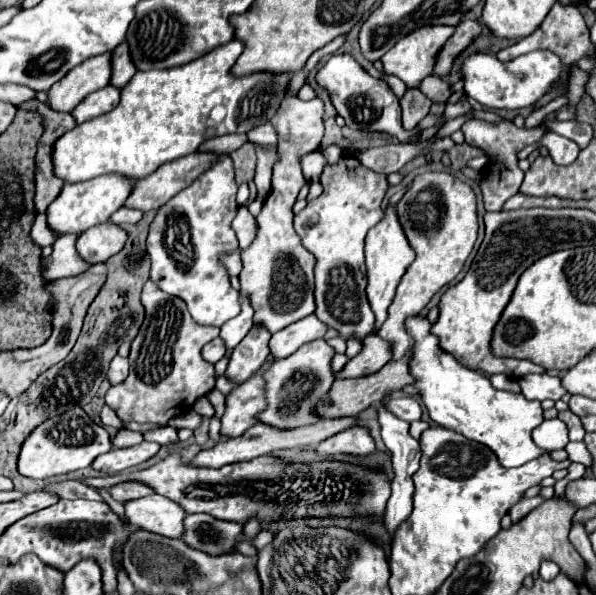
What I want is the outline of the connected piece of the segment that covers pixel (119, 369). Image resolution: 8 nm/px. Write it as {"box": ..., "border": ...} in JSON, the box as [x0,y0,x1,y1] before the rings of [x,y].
{"box":[108,356,128,386],"border":[[[116,356],[112,362],[110,362],[110,370],[108,370],[108,382],[112,386],[120,384],[122,380],[126,380],[128,376],[128,358],[122,358],[122,356]]]}

